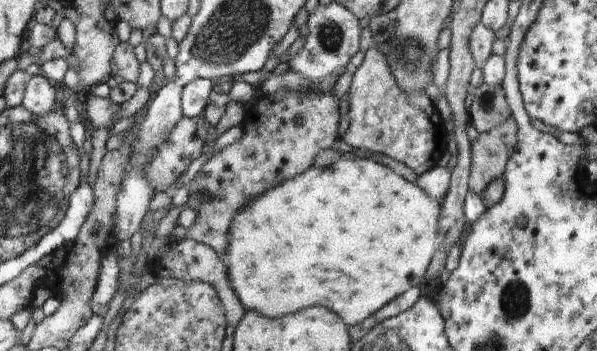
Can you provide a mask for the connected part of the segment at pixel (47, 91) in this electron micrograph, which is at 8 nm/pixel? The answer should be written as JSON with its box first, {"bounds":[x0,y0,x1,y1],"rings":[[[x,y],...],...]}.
{"bounds":[22,75,57,116],"rings":[[[32,75],[27,82],[22,106],[35,116],[47,116],[57,106],[55,84],[42,75]]]}

